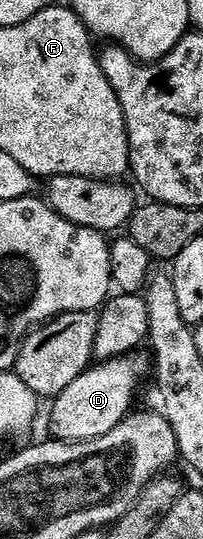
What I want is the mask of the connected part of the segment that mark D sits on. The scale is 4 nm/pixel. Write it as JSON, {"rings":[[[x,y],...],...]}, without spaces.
{"rings":[[[141,354],[121,356],[119,360],[106,360],[89,367],[77,380],[70,382],[60,396],[55,397],[52,408],[51,435],[58,440],[75,442],[93,440],[102,434],[110,434],[114,426],[124,421],[133,411],[132,399],[140,379],[150,372],[150,360]]]}

